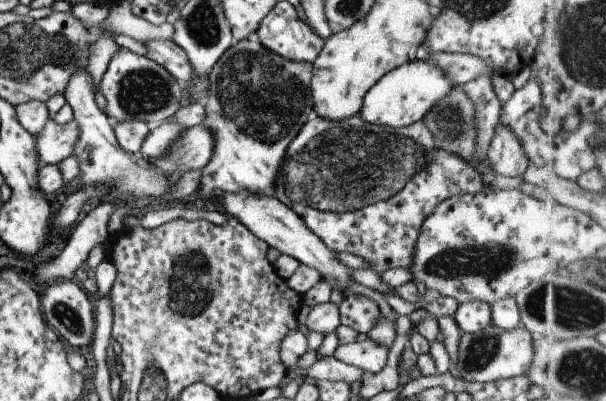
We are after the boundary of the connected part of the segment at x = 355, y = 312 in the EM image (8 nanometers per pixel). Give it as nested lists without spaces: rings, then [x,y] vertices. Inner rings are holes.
[[[366,296],[342,297],[340,304],[340,324],[353,328],[359,334],[367,334],[381,318],[379,305]]]

